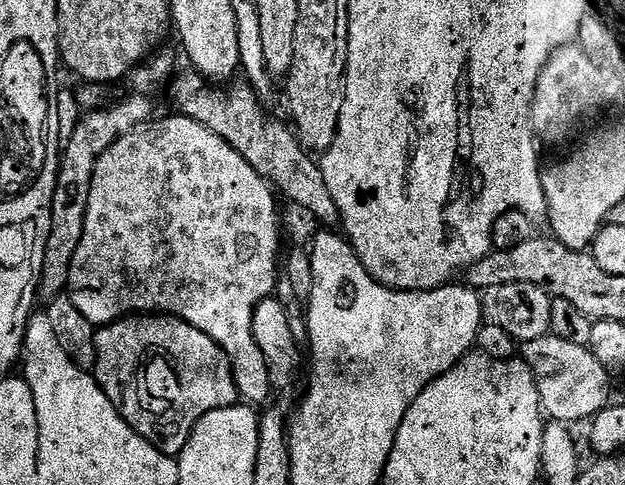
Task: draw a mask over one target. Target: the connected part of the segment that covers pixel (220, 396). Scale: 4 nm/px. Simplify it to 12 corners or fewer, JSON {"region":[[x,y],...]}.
{"region":[[166,314],[95,334],[93,375],[174,458],[241,400],[222,346]]}

